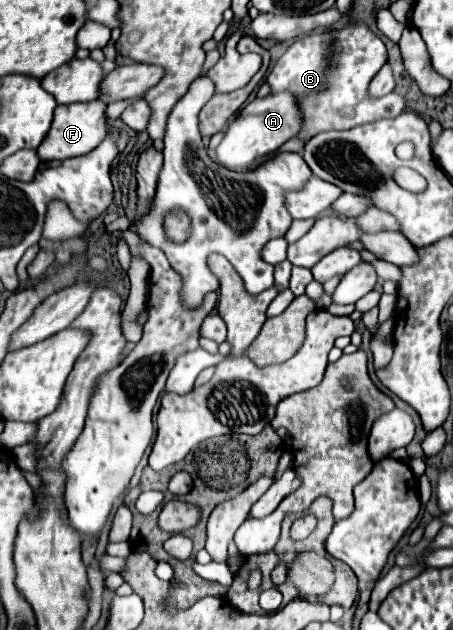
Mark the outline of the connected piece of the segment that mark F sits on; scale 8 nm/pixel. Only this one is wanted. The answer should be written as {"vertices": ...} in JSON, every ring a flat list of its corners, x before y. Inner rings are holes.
{"vertices":[[95,100,89,104,57,106,51,130,47,132,45,140,37,148,37,154,41,156,41,160,67,160,67,158,75,158,75,156,85,156,91,150,95,150,107,138,107,132,109,132,105,108,107,108,107,104,101,100]]}

